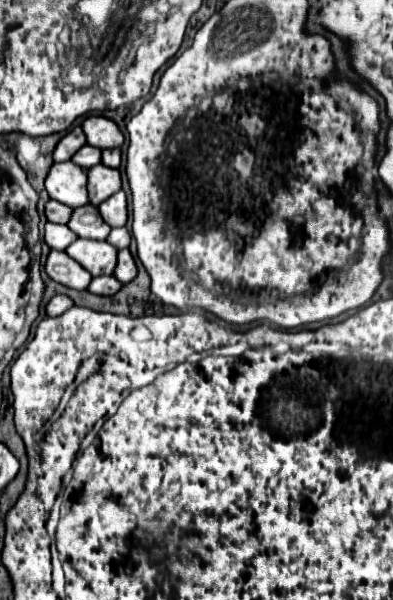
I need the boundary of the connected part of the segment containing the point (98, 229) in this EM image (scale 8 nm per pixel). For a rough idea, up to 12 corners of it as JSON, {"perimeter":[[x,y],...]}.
{"perimeter":[[98,207],[74,209],[68,227],[78,237],[106,239],[110,225]]}

